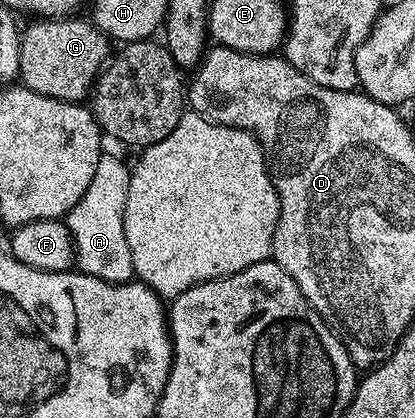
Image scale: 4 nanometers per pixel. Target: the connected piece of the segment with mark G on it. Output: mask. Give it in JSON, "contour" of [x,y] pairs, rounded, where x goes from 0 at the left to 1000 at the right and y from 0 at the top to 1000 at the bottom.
{"contour":[[[92,45],[58,65],[43,96],[51,206],[157,246],[198,246],[219,225],[236,172],[267,139],[270,103],[224,53],[200,45]]]}

